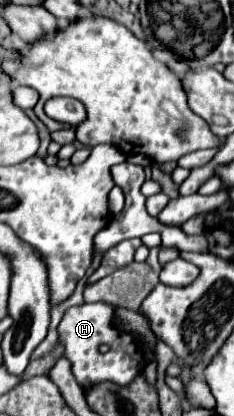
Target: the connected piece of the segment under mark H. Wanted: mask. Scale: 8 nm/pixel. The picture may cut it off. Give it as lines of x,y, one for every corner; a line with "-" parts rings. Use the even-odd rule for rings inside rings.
102,302
70,308
58,326
58,334
60,342
66,348
64,356
70,358
72,372
80,386
90,386
104,380
112,380
120,386
126,386
144,368
144,356
136,346
136,338
114,328
114,310
-
100,344
108,344
110,350
106,354
100,354

